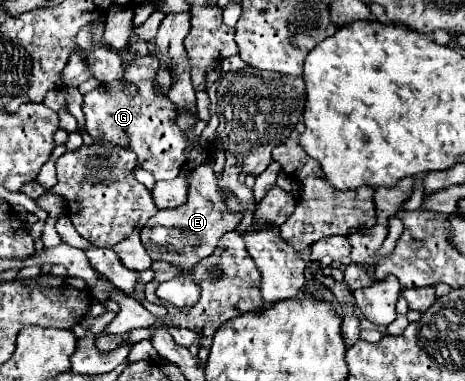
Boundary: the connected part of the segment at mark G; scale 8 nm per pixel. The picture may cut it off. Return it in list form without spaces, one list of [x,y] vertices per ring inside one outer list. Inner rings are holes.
[[[136,57],[132,65],[124,67],[124,79],[112,81],[112,87],[100,87],[84,95],[82,111],[86,117],[86,131],[94,141],[112,143],[118,147],[128,147],[138,155],[138,167],[150,171],[156,181],[160,179],[176,179],[182,165],[186,163],[184,147],[186,137],[176,125],[176,109],[170,101],[154,91],[154,75],[158,71],[158,59]],[[124,83],[134,83],[138,93],[128,97],[124,93]]]

